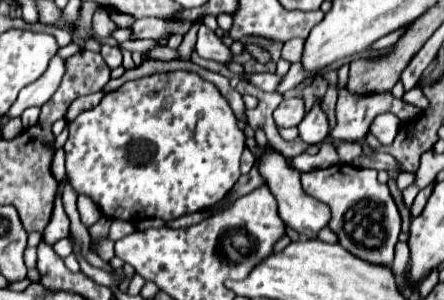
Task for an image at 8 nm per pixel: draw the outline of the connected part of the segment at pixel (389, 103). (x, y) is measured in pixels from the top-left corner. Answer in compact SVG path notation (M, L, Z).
M342 87L336 103L336 127L332 129L332 139L356 141L368 133L372 119L380 113L394 113L402 121L412 121L420 115L420 107L396 99L390 91L380 95L352 95L348 87Z

